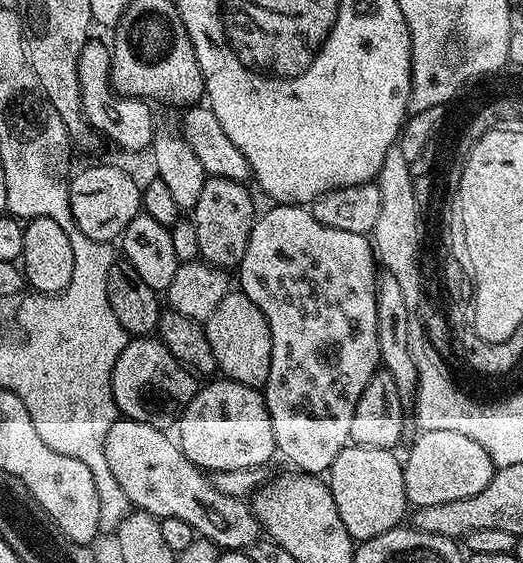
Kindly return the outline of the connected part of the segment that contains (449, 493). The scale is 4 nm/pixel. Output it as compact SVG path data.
M452 429L422 431L415 437L402 463L406 502L420 508L476 497L476 493L492 481L495 470L492 457L484 453L484 445L476 445L472 437L464 437L464 433L456 433Z

